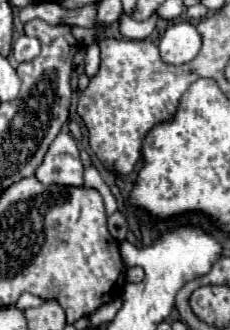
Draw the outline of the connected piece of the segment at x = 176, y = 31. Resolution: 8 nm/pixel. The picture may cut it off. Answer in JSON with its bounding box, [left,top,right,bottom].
[159,21,201,65]

